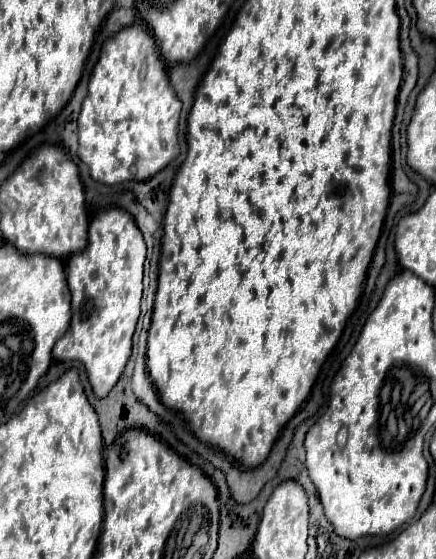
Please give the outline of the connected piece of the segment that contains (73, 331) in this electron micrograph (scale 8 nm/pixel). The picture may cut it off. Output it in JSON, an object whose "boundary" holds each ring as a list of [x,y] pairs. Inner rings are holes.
{"boundary":[[[103,208],[89,222],[87,248],[65,262],[71,292],[71,324],[53,348],[55,360],[79,360],[85,364],[93,392],[103,398],[117,384],[129,356],[131,338],[139,318],[143,292],[145,240],[135,218],[123,208]]]}

